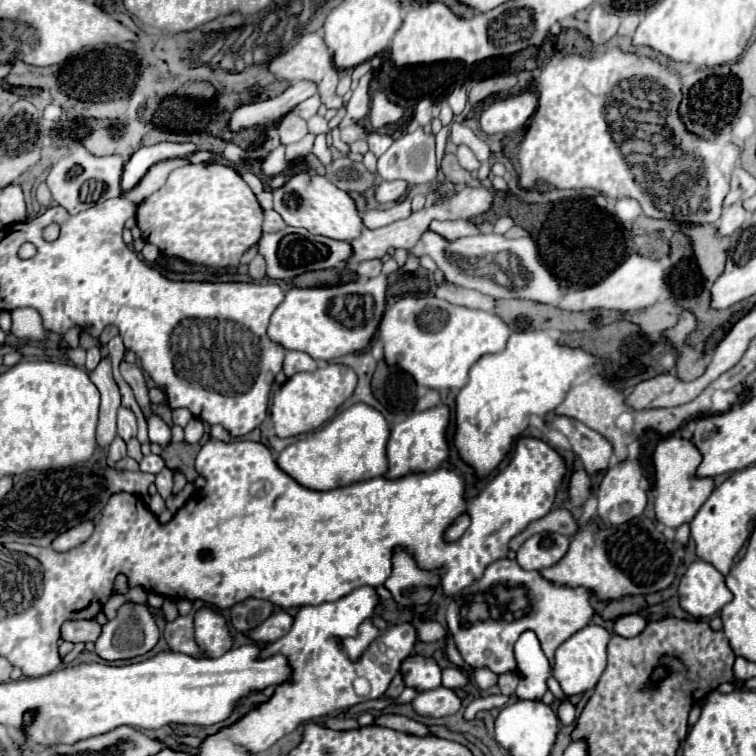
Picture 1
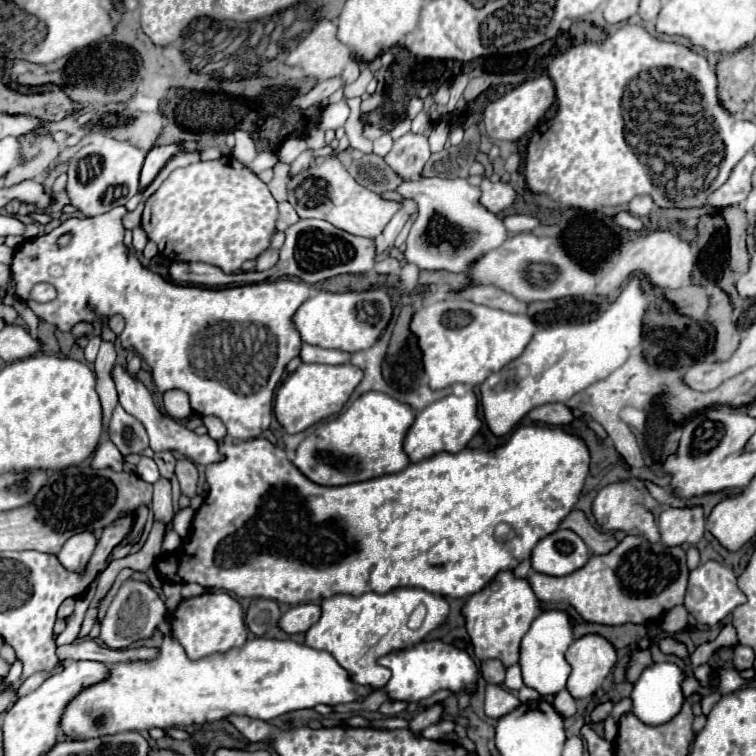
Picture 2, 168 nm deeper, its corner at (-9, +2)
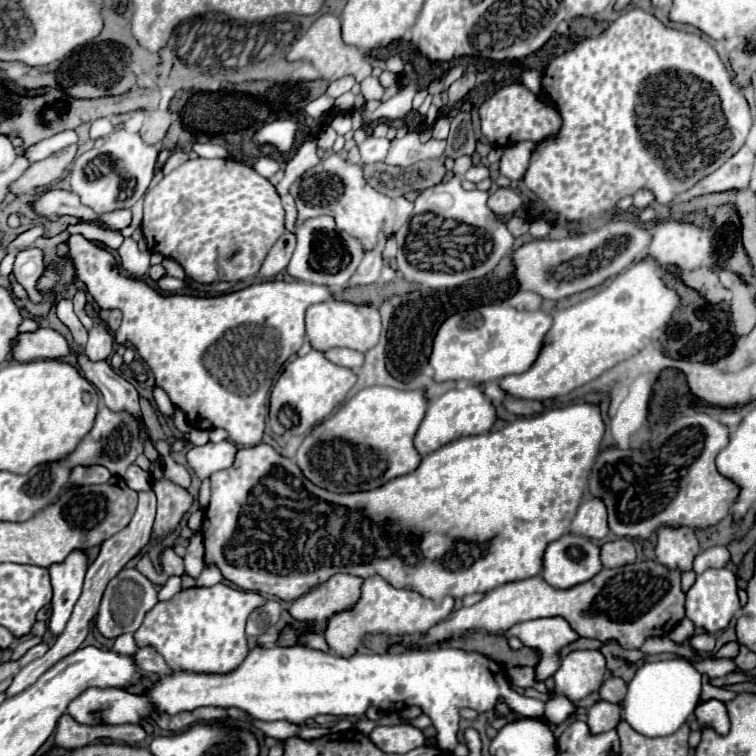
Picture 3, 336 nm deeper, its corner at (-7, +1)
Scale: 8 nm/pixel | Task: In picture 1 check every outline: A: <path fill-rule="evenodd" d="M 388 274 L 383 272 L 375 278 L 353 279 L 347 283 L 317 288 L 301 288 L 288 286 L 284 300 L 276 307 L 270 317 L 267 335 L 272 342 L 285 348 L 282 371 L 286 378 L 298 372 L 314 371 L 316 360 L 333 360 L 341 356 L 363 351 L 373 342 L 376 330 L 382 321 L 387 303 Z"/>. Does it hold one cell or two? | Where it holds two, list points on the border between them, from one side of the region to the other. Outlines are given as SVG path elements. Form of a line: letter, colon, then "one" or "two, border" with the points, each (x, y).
A: two, border (286, 351), (288, 349), (303, 351), (315, 360)

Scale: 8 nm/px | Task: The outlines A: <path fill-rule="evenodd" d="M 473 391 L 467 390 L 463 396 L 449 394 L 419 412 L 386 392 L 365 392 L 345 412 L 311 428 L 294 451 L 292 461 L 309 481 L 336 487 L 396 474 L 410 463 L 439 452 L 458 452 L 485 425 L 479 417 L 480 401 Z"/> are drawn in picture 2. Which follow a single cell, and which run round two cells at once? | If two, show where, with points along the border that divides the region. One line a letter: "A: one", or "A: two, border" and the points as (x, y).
A: two, border (416, 412), (403, 440), (403, 449), (410, 462)

